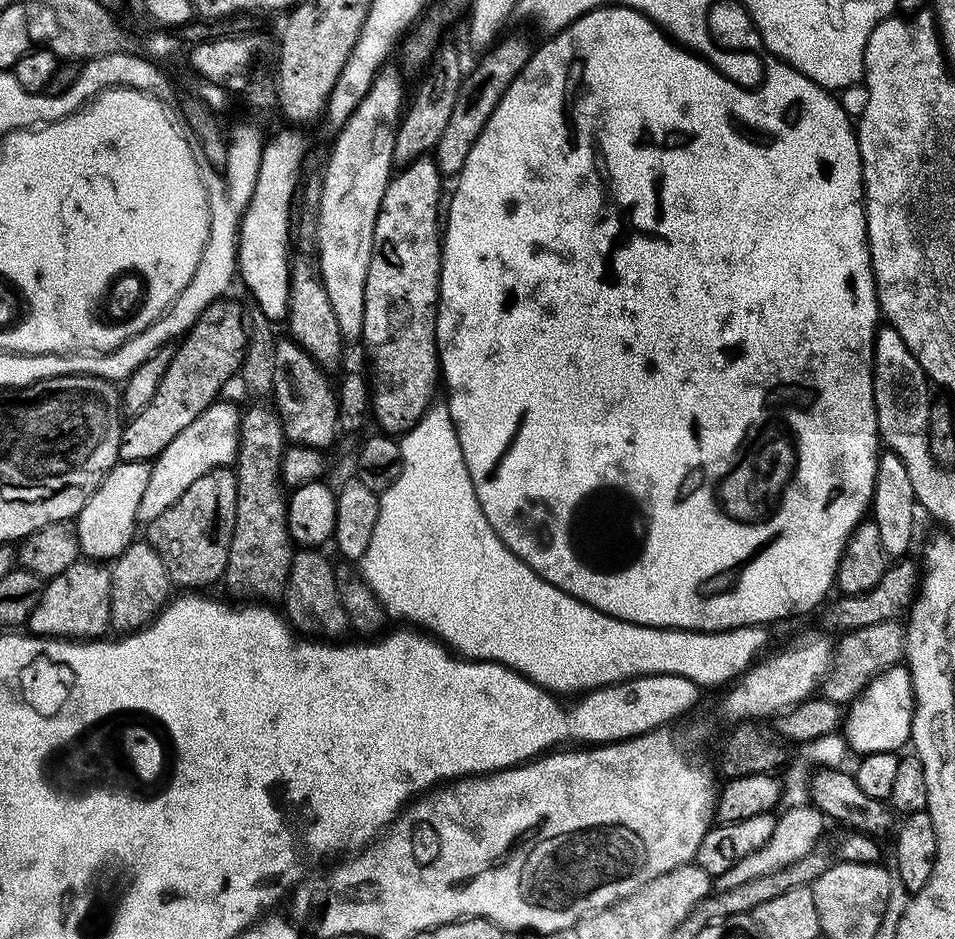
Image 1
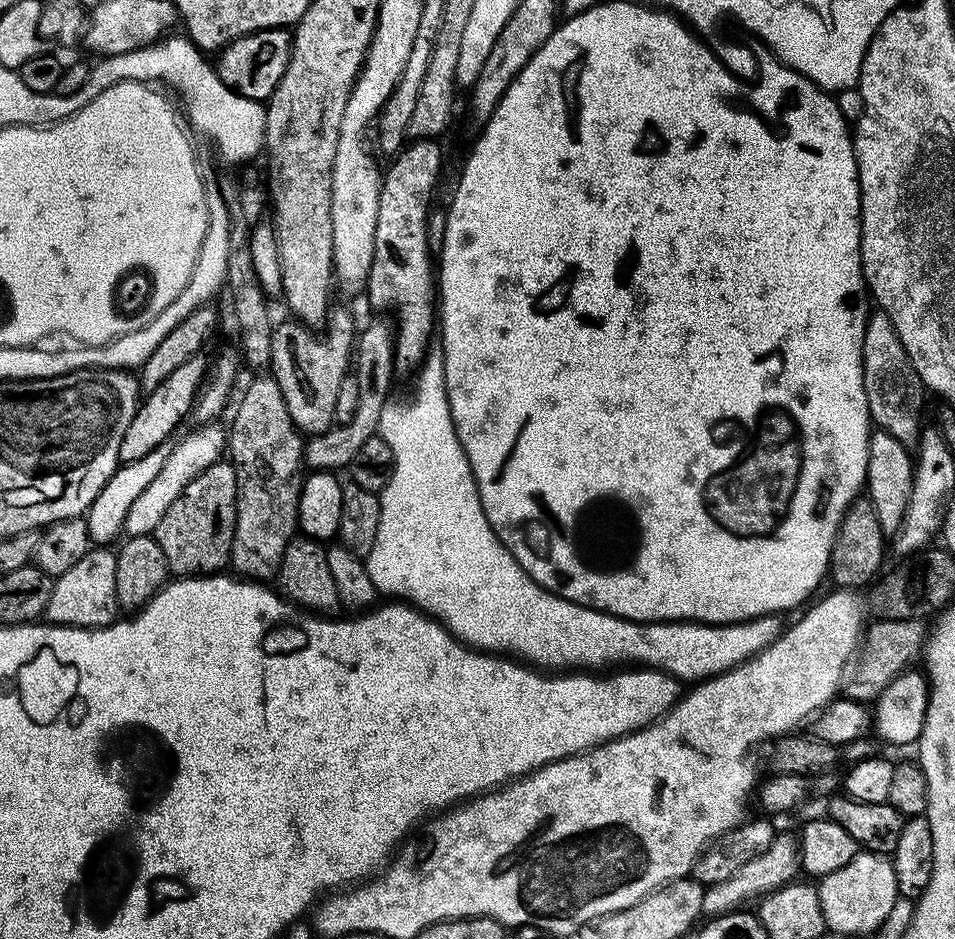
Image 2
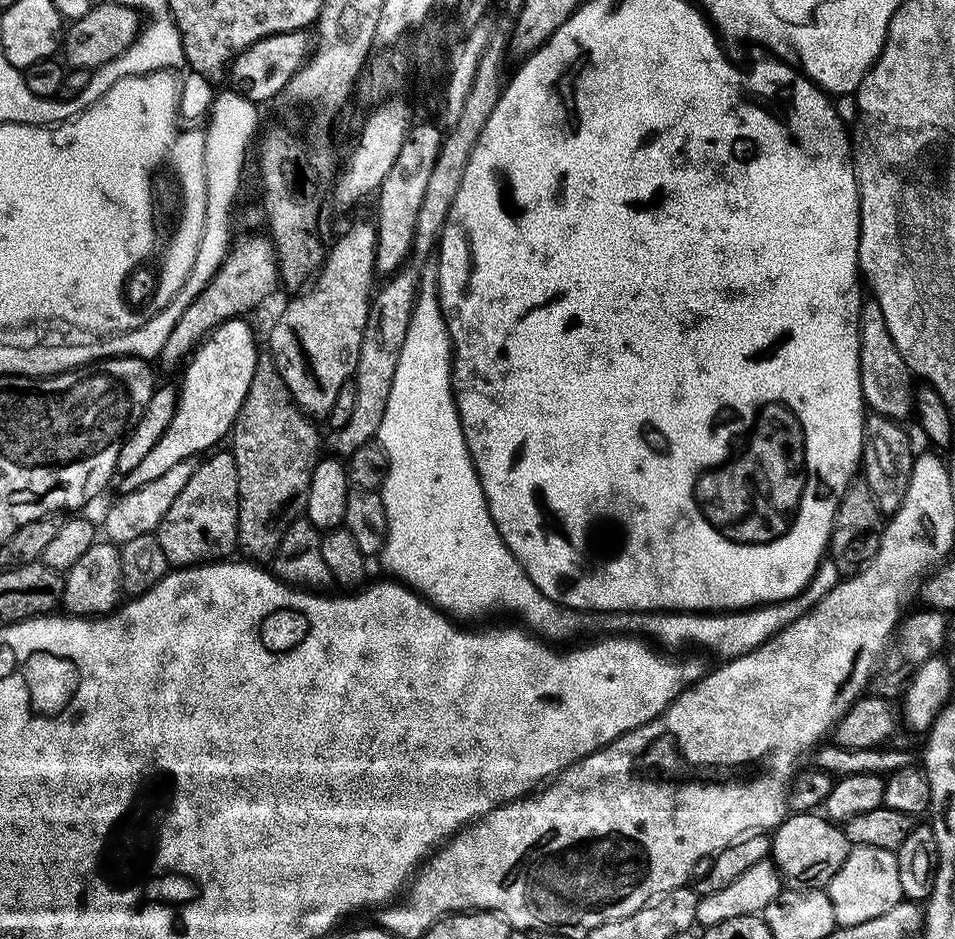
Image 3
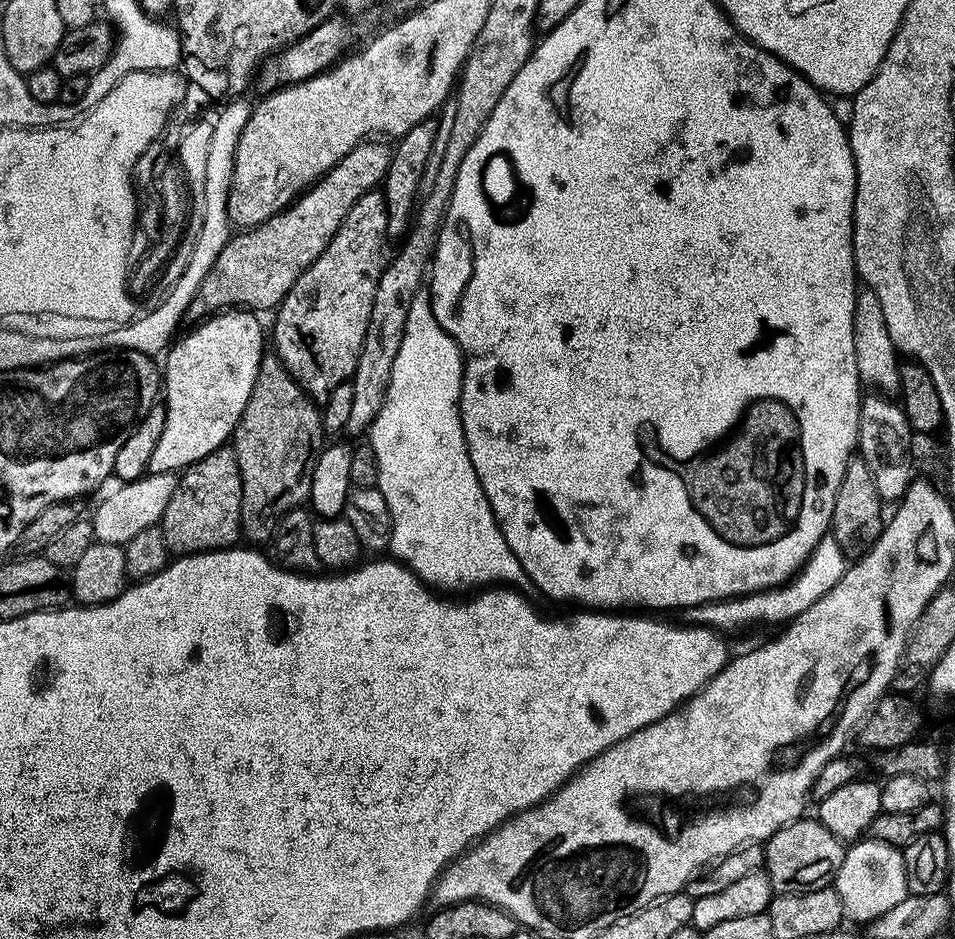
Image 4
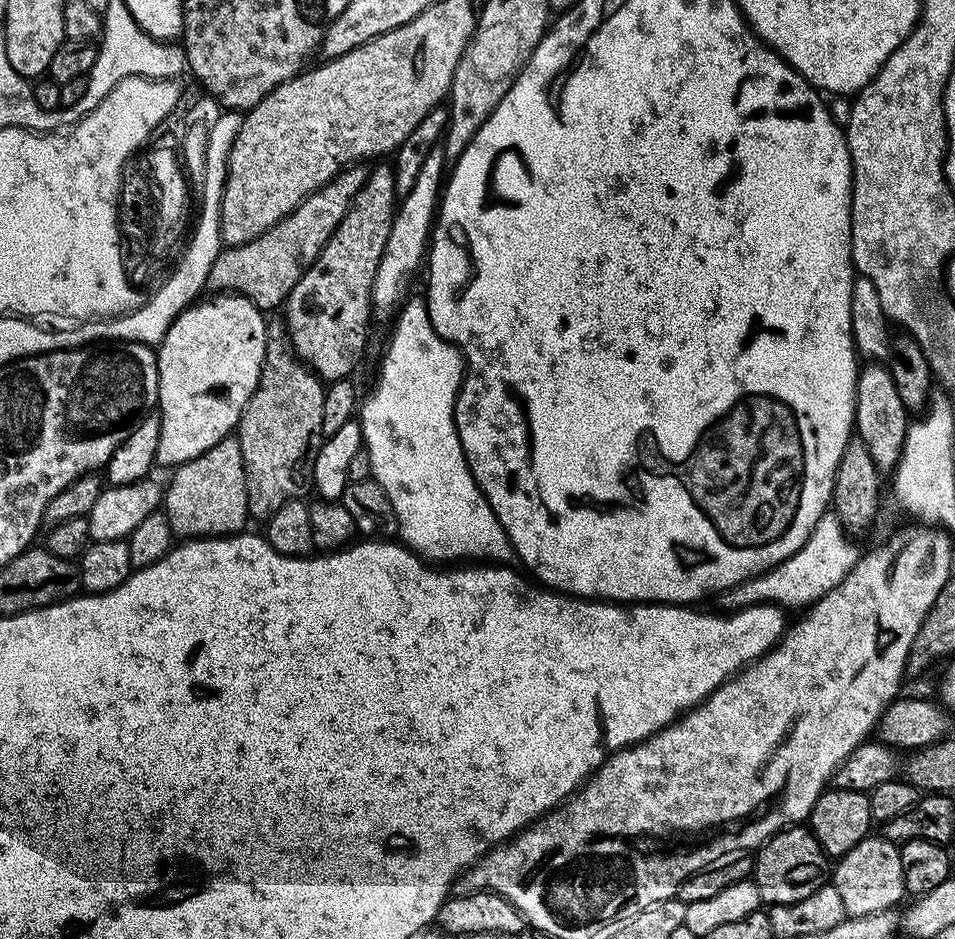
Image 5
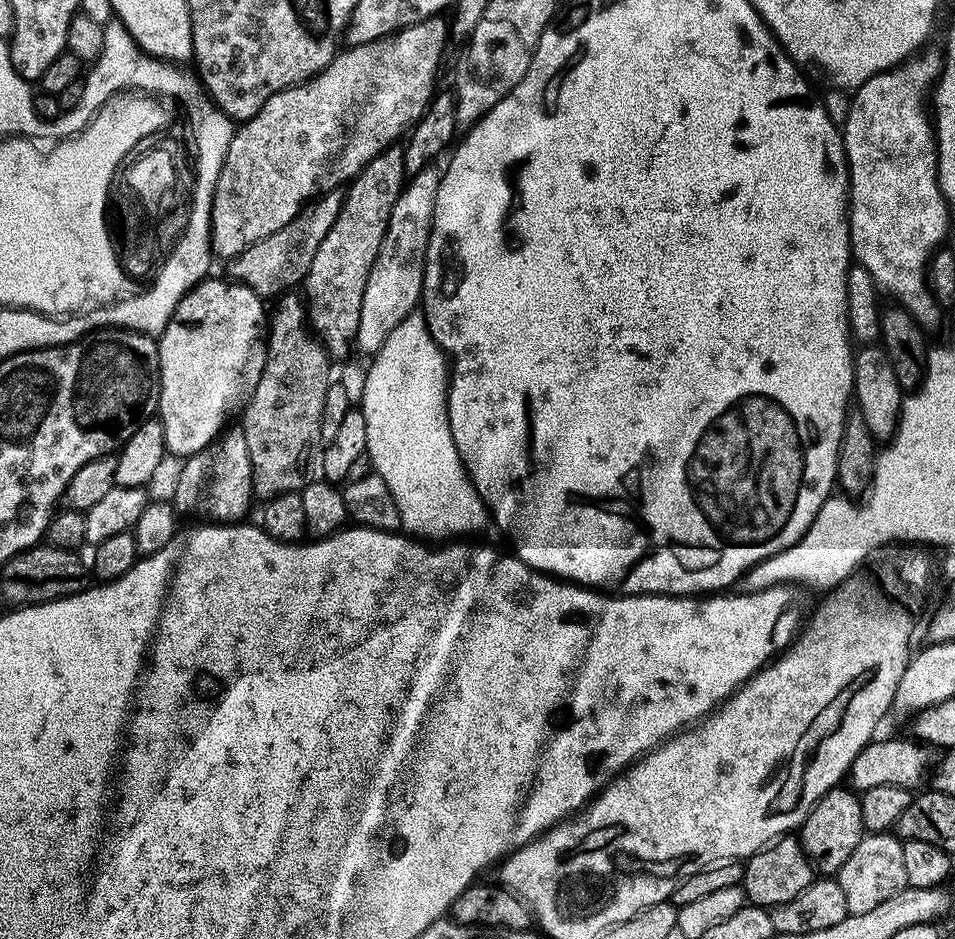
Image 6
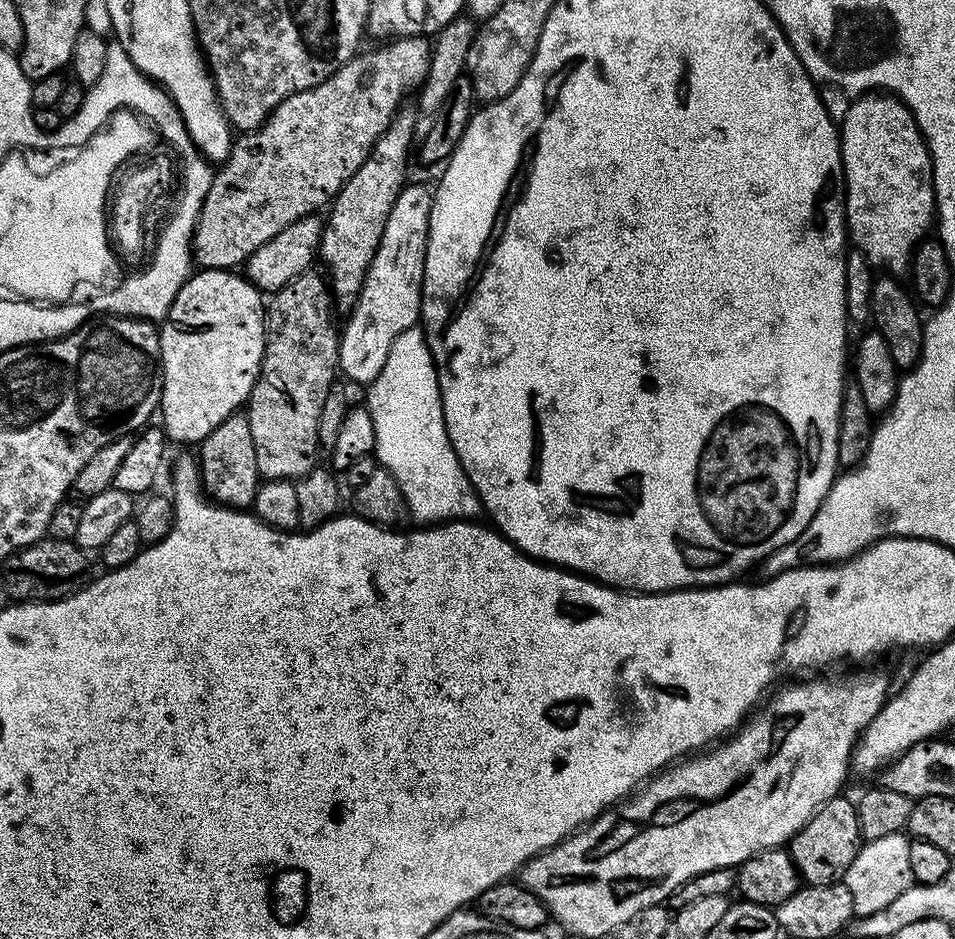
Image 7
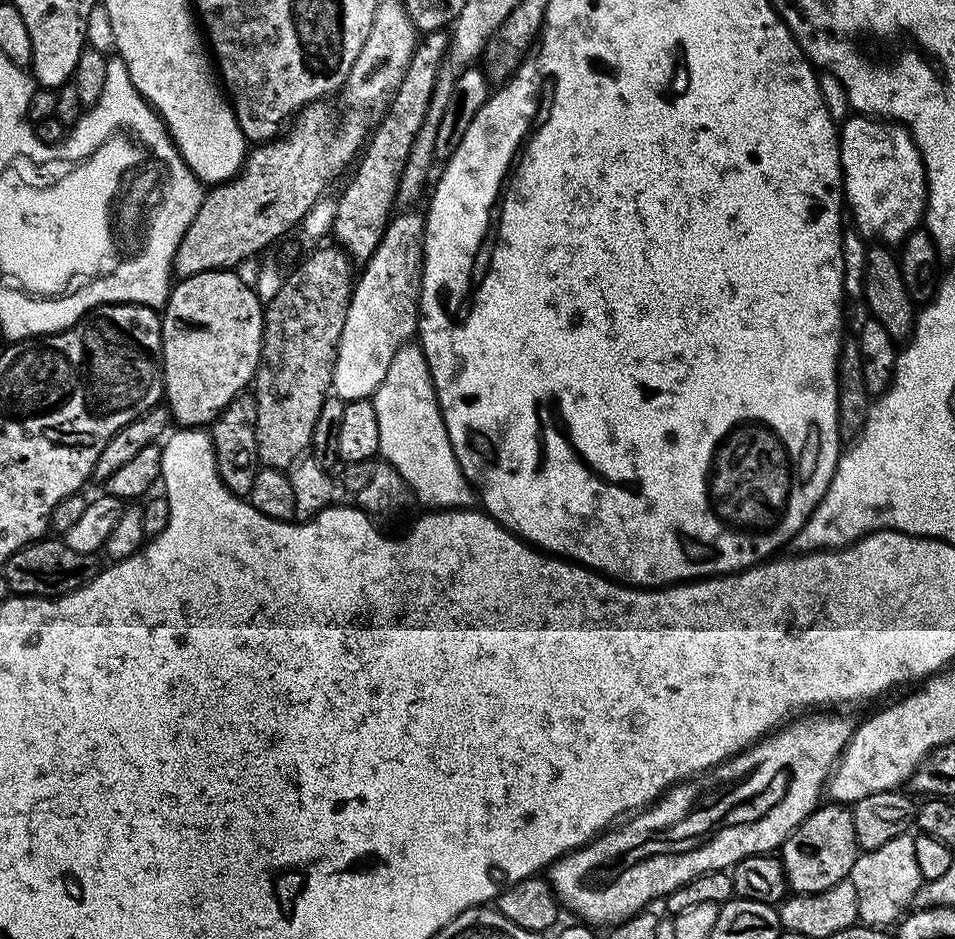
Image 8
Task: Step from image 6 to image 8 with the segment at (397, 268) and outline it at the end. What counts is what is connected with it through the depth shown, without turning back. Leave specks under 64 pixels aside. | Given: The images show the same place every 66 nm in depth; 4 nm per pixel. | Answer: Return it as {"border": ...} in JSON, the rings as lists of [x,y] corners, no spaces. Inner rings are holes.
{"border":[[[400,210],[389,220],[378,250],[363,265],[355,281],[346,326],[338,342],[332,392],[341,400],[367,400],[386,378],[394,354],[417,335],[420,319],[420,279],[424,273],[424,221],[416,210]]]}

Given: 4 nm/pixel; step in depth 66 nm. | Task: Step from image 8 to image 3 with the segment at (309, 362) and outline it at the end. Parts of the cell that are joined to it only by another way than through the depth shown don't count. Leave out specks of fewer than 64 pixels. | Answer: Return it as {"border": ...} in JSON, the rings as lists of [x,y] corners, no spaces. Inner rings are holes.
{"border":[[[261,355],[254,366],[254,378],[250,378],[250,390],[230,433],[230,451],[234,466],[238,466],[238,544],[242,552],[244,548],[243,555],[253,561],[264,562],[271,558],[278,550],[278,542],[282,542],[282,534],[286,534],[286,526],[301,519],[310,478],[322,456],[322,436],[320,440],[320,432],[312,424],[315,424],[313,417],[307,416],[294,402],[290,390],[286,390],[286,382],[282,382],[282,374],[278,374],[271,355]]]}

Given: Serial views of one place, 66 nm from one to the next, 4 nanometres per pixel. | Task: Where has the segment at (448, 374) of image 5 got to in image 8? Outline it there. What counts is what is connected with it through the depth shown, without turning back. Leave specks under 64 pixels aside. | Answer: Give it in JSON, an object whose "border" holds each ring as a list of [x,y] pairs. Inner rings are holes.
{"border":[[[409,342],[400,347],[390,362],[390,370],[386,370],[382,386],[378,386],[370,399],[374,414],[378,414],[379,455],[406,478],[409,493],[432,510],[473,507],[472,483],[462,474],[458,458],[454,458],[428,363],[419,343]]]}

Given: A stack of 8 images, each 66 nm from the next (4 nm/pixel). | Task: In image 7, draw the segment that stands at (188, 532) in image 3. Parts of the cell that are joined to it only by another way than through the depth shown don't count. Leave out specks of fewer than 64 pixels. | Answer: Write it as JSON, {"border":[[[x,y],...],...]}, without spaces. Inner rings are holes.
{"border":[[[243,411],[227,416],[198,445],[198,467],[201,485],[215,503],[226,508],[251,509],[256,491],[262,483],[258,470],[258,458],[254,454],[254,437],[250,434],[250,422]]]}

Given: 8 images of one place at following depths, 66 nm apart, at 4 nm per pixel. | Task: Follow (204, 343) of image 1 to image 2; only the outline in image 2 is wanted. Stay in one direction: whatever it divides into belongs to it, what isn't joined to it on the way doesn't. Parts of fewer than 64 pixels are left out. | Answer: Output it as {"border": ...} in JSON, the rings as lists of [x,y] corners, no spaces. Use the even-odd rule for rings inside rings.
{"border":[[[199,354],[182,362],[174,374],[169,374],[166,382],[154,386],[152,392],[141,399],[140,407],[136,409],[134,418],[130,418],[130,426],[126,426],[126,434],[122,434],[122,446],[118,446],[120,464],[138,462],[150,454],[158,446],[169,443],[173,439],[172,431],[183,422],[187,416],[193,415],[196,398],[206,383],[210,372],[210,360],[204,354]]]}

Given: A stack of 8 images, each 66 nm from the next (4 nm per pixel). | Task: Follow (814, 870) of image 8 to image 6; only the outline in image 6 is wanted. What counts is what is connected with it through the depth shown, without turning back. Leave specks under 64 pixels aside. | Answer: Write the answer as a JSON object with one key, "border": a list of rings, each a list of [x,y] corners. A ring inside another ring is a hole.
{"border":[[[837,786],[829,790],[810,810],[810,814],[798,829],[800,844],[811,860],[813,869],[820,874],[839,873],[846,858],[854,854],[858,842],[865,835],[860,797],[848,786]]]}

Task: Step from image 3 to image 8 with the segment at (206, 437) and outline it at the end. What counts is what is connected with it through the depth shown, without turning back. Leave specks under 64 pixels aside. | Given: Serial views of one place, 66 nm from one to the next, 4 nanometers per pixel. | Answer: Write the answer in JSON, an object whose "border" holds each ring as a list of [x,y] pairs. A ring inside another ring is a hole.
{"border":[[[221,270],[183,277],[173,287],[162,309],[164,394],[171,419],[175,423],[177,420],[177,425],[186,428],[211,425],[218,413],[253,383],[260,366],[265,305],[256,296],[255,287],[236,274],[232,270]]]}

